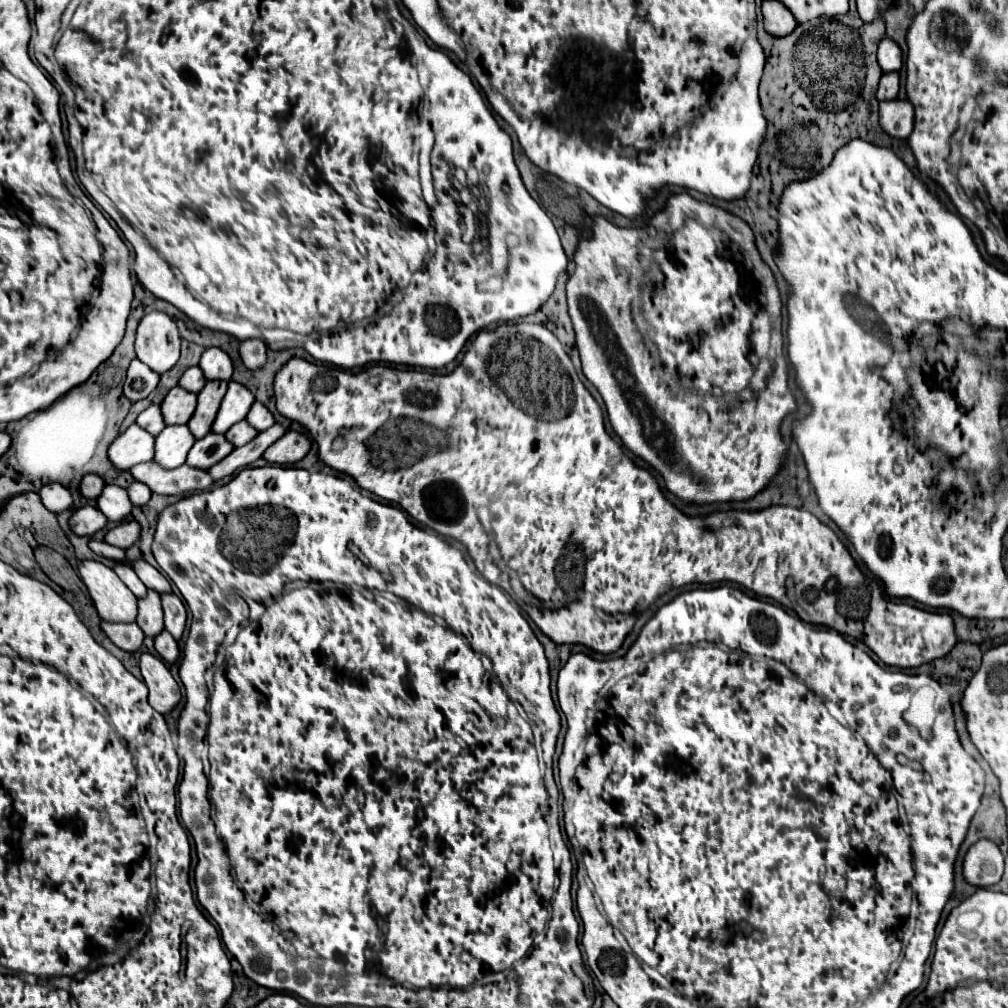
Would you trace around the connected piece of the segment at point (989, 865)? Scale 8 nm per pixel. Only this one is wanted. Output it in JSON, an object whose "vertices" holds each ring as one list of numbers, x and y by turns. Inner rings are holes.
{"vertices":[[980,839,974,843,962,863,964,881,976,887,996,885,1004,873,1004,857,994,841]]}

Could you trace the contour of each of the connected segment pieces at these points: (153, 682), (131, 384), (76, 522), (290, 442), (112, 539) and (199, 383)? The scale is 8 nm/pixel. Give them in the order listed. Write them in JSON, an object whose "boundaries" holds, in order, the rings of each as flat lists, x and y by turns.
{"boundaries":[[[144,653,140,657,140,673,150,691,148,703,162,715,170,713,178,705,182,695,180,695,178,683,170,675,170,671,164,667,162,659,150,653]],[[134,359,128,367,126,373,126,381,124,381,124,395,136,403,140,399,146,399,158,385,160,375,154,373,148,365,144,365,142,361]],[[82,507,78,511,72,513,72,517,68,519,70,529,80,535,80,537,90,537,96,531,104,529,108,523,108,519,104,517,104,513,100,513,96,507]],[[288,431,274,445,270,445,262,457,274,465,294,465,308,451,310,451,308,437,302,433,296,433,296,431]],[[124,521,104,535,106,543,110,543,114,547,120,547,120,549,128,549,138,539,140,539,140,525,136,521]],[[200,367,186,369,186,373,180,379,180,387,186,389,186,391,190,391,190,393,200,393,204,385,206,385,206,379,204,379]]]}

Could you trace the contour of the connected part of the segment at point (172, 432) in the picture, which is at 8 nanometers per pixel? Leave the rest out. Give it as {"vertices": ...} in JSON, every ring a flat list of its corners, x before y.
{"vertices":[[168,425,156,437,154,461,164,469,176,469,186,461,186,455,194,441,196,439,186,425]]}

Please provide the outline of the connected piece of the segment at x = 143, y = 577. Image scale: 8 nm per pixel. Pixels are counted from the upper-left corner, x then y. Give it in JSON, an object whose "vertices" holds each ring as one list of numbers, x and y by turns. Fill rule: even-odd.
{"vertices":[[144,559,132,561,130,567,136,571,136,575,140,577,140,581,142,581,148,589,154,589,154,591,158,591,158,593,172,593,172,587,170,587,168,579,166,579,156,567,152,567,150,563,146,563]]}

